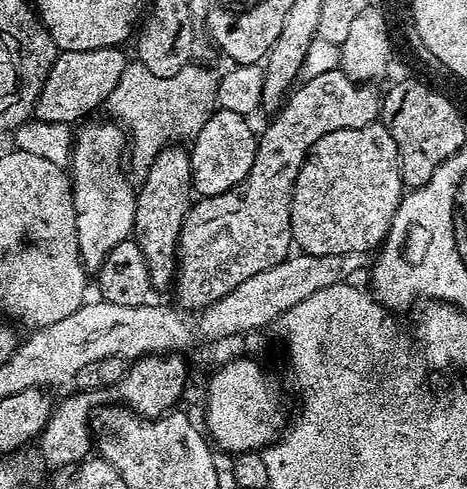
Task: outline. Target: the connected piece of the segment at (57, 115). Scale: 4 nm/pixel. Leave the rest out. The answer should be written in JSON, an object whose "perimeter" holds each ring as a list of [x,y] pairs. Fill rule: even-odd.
{"perimeter":[[[122,46],[105,49],[81,49],[59,51],[45,77],[45,85],[35,102],[34,118],[41,122],[78,124],[86,120],[90,111],[101,108],[108,102],[110,94],[121,80],[129,62]],[[87,115],[87,116],[86,116]],[[79,119],[79,120],[78,120]],[[76,122],[76,123],[75,123]]]}

